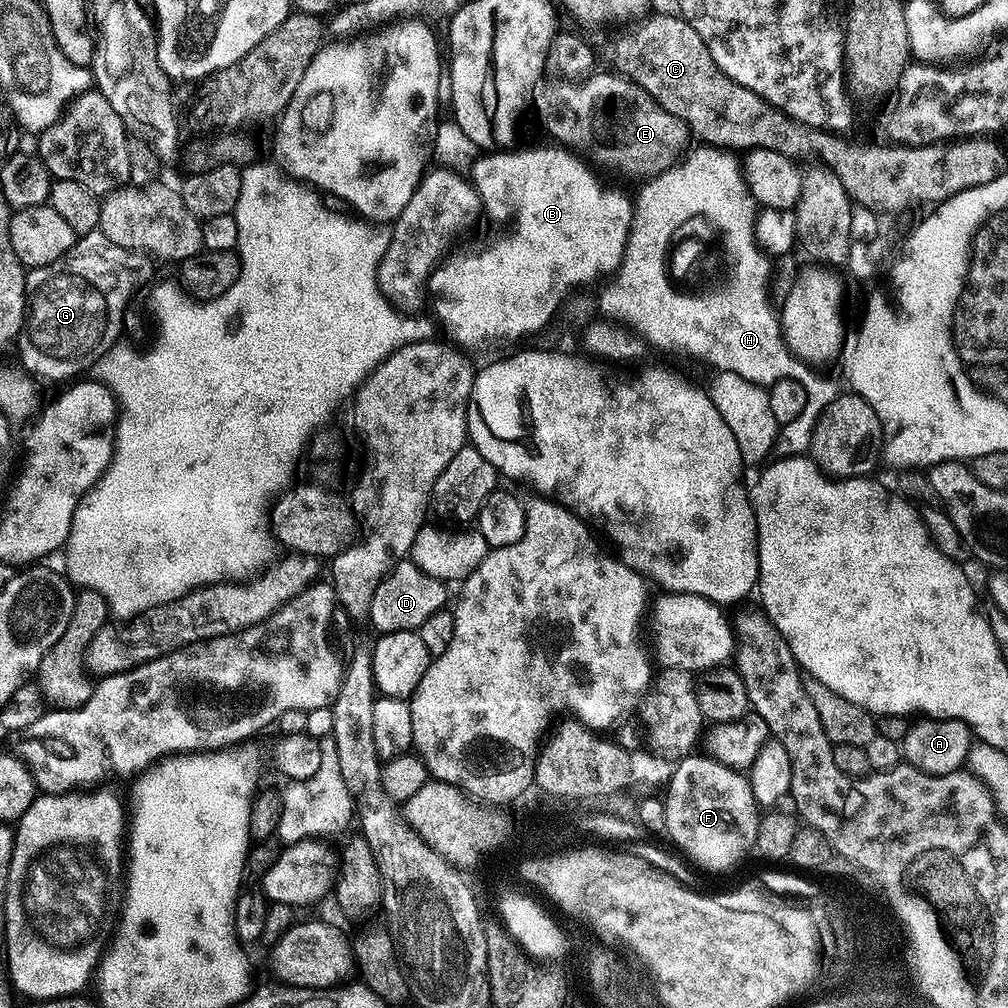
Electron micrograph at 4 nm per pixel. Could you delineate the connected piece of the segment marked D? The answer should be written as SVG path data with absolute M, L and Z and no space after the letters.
M411 559L400 561L392 568L392 572L374 590L374 598L370 602L367 619L377 629L377 633L403 632L418 630L422 622L433 616L435 612L445 611L448 600L449 585L443 580L426 574Z

